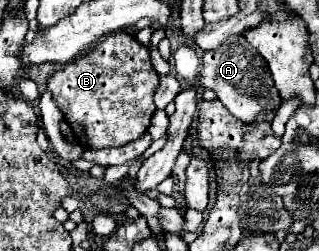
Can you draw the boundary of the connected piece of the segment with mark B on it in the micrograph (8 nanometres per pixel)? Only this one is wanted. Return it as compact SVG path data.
M115 32L113 36L107 36L89 54L77 58L73 64L65 64L47 80L47 88L53 94L53 102L59 106L73 134L85 148L123 146L141 138L147 132L151 116L155 112L153 96L157 86L159 86L159 76L153 70L149 48L137 42L137 38L127 32Z

